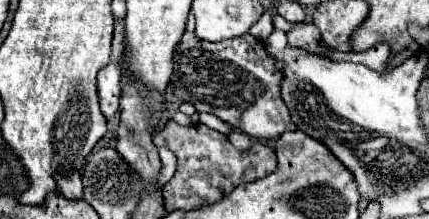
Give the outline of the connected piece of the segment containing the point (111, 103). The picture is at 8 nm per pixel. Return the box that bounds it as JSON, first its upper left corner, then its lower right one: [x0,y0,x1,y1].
[98,60,122,118]

